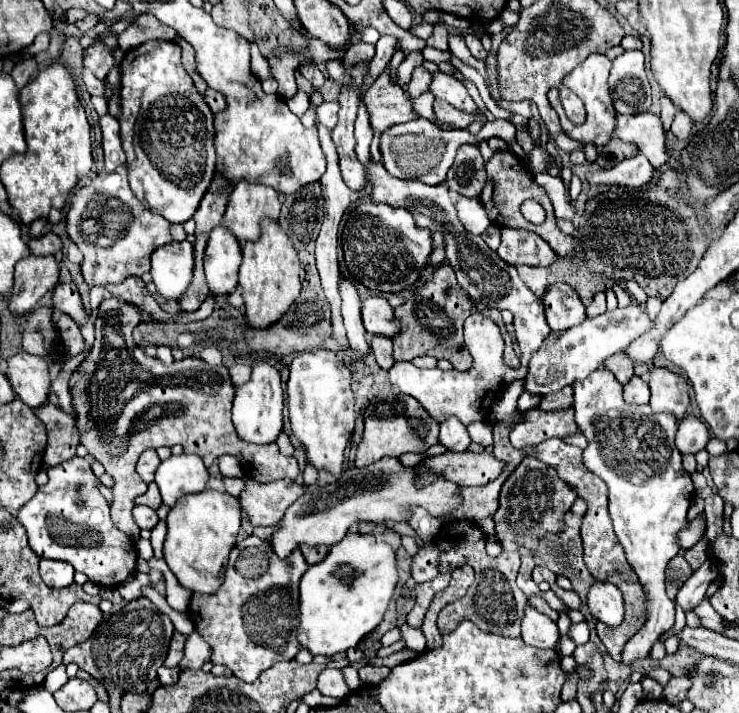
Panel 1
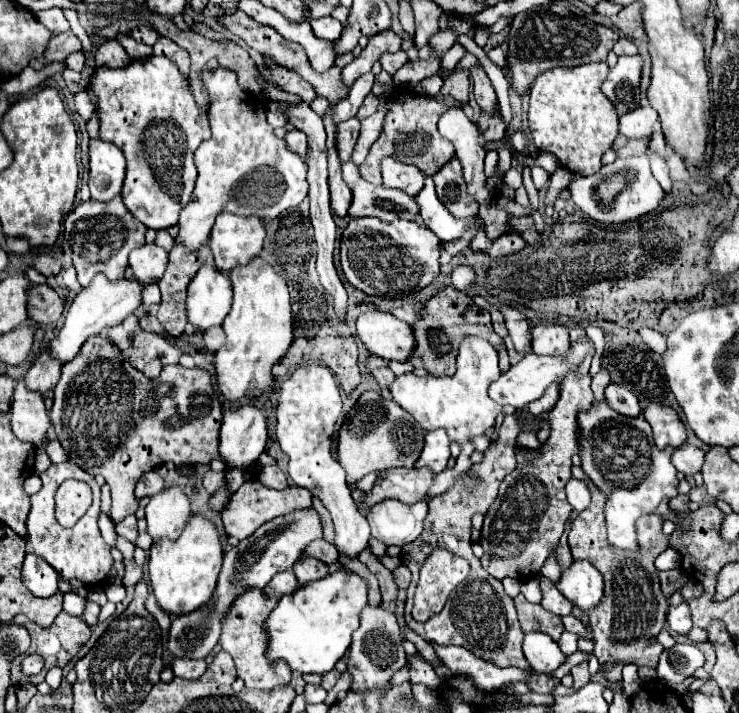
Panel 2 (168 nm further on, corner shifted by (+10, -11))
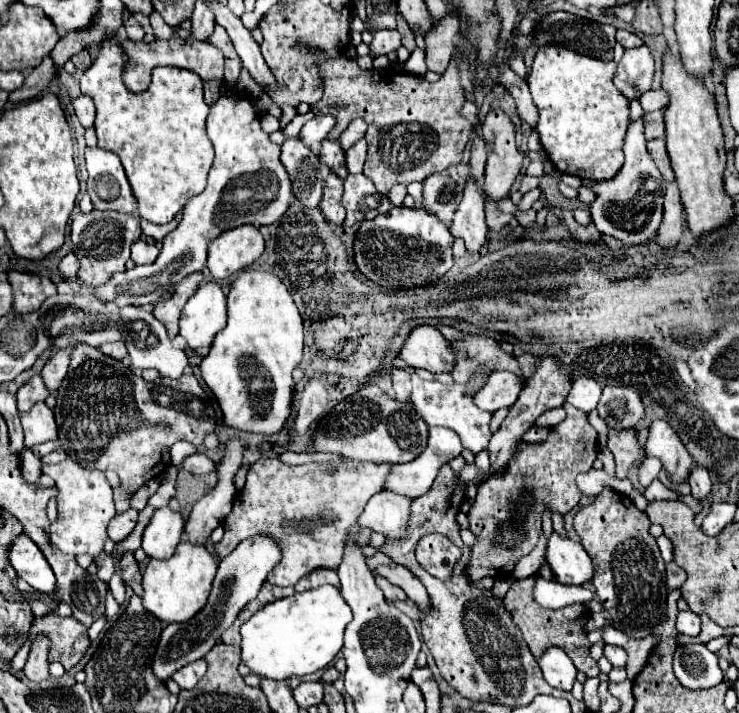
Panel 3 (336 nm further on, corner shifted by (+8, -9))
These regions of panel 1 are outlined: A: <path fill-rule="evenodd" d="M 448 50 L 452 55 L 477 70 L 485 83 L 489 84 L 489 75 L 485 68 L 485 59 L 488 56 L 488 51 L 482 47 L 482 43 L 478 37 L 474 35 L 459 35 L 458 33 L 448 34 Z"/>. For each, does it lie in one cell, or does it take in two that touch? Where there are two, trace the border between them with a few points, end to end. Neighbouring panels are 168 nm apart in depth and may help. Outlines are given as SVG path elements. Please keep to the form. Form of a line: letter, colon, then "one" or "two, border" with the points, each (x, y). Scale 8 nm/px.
A: two, border (465, 37), (464, 42), (471, 56), (474, 59), (484, 61)

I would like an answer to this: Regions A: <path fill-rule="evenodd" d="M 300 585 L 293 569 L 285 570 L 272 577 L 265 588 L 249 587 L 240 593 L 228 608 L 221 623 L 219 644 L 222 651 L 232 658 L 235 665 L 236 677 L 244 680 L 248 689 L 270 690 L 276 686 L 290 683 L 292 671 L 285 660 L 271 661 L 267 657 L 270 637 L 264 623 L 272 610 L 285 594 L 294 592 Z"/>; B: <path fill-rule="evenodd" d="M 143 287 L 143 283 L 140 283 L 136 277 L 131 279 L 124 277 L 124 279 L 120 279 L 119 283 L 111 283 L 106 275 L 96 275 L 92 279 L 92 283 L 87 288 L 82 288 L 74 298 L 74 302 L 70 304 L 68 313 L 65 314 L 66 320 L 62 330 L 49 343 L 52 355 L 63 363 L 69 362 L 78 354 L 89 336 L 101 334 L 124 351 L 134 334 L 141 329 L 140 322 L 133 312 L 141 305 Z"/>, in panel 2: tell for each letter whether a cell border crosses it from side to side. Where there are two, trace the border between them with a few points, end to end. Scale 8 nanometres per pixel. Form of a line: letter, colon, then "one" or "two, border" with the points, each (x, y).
A: one
B: two, border (132, 313), (129, 313), (120, 322), (108, 326), (103, 331), (104, 333)

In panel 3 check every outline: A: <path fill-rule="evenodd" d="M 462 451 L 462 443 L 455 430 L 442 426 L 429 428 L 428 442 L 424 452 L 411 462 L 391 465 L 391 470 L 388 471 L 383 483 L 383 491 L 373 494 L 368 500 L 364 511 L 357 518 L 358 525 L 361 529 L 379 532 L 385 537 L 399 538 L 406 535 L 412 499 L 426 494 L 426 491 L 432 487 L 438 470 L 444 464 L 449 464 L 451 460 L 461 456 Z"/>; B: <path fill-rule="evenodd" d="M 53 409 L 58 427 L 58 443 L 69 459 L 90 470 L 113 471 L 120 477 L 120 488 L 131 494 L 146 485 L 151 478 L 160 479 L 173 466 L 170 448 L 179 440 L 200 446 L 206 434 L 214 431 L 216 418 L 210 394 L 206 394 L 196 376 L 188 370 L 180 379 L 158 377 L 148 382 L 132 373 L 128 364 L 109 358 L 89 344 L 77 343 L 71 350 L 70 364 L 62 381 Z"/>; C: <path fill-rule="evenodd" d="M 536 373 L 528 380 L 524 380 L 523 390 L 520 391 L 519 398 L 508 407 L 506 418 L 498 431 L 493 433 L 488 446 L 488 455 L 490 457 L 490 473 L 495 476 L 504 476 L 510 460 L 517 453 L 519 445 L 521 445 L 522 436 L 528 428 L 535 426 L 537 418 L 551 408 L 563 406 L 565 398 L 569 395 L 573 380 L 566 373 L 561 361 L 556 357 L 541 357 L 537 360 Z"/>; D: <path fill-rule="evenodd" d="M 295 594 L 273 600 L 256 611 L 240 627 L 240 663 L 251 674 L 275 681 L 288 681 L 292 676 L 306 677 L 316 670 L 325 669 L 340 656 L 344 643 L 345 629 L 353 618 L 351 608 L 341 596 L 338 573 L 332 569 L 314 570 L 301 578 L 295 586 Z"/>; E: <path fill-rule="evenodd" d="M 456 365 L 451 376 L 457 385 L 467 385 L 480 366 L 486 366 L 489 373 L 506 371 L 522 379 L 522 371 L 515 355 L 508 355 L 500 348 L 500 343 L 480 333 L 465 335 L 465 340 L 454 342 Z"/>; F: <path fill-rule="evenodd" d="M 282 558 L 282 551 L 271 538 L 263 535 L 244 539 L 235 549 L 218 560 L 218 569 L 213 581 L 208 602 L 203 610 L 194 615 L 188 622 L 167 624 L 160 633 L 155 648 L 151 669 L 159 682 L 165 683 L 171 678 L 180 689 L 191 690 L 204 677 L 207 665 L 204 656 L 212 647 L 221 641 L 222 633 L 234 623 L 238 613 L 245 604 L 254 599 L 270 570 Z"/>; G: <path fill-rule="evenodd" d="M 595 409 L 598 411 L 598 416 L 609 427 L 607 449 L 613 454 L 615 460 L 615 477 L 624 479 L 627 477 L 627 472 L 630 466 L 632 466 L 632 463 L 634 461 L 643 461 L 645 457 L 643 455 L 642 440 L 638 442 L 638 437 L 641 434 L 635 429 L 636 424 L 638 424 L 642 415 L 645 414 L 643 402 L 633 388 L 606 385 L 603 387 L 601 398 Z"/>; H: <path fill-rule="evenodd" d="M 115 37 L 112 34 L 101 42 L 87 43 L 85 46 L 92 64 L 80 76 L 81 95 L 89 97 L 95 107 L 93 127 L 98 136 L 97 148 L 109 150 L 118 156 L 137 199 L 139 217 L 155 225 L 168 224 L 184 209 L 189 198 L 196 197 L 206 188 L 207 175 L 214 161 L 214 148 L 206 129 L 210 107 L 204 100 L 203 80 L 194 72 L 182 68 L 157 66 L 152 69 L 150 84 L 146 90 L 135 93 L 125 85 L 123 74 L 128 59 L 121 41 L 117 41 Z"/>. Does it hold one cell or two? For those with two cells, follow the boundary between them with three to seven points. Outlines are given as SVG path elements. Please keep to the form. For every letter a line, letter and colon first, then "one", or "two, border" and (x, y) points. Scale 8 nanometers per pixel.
A: two, border (383, 490), (398, 493), (411, 499)
B: one
C: one
D: two, border (339, 589), (334, 585), (325, 583), (311, 589), (295, 592)
E: one
F: two, border (202, 659), (196, 659), (182, 666), (171, 677)
G: two, border (609, 429), (618, 429), (620, 431), (630, 428), (634, 429)
H: one

